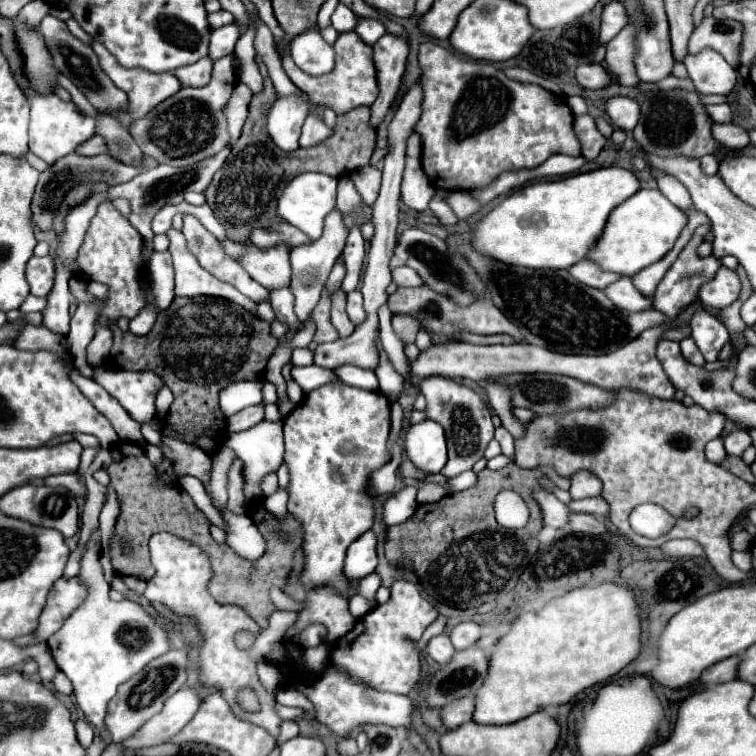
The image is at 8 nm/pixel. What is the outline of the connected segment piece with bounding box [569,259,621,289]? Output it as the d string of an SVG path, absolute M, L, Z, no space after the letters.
M583 259L579 261L577 265L573 265L569 269L569 273L581 281L583 285L589 285L589 287L595 287L595 289L605 289L607 285L615 283L621 275L619 273L611 273L611 271L603 271L595 261L589 261L589 259Z

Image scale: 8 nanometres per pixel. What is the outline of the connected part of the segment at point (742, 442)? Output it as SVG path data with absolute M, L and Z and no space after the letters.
M735 429L735 431L729 431L725 437L723 437L723 445L725 445L725 451L729 455L737 455L741 457L743 451L751 445L751 437L747 431L743 429Z

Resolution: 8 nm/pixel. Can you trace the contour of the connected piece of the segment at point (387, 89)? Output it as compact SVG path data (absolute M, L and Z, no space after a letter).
M385 33L375 45L373 45L373 59L375 59L375 67L377 67L377 79L379 79L379 97L371 107L371 127L377 129L401 83L401 75L405 71L405 61L409 55L409 39L401 37L401 35L391 35Z

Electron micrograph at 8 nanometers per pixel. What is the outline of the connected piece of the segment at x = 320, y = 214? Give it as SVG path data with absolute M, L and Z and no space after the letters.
M301 173L297 175L283 191L283 197L279 199L279 207L277 213L281 219L285 219L287 223L295 225L297 229L301 229L309 239L319 239L319 235L323 233L323 221L327 217L327 213L335 211L335 193L337 193L337 177L327 177L323 173Z

